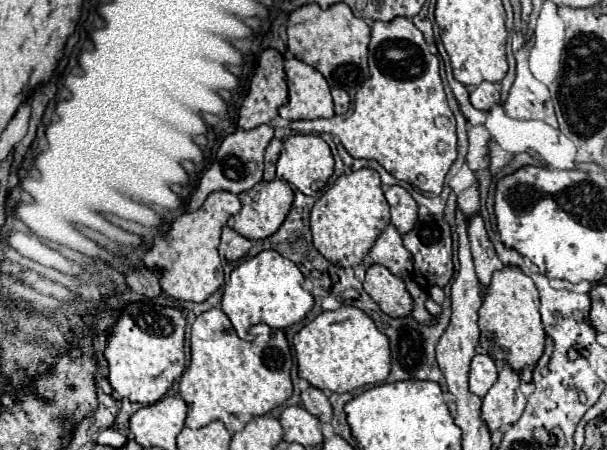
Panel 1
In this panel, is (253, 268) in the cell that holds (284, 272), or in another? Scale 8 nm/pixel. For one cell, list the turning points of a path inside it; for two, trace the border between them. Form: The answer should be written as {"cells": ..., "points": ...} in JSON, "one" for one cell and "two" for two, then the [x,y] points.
{"cells":"one","points":[[262,284],[252,276]]}

